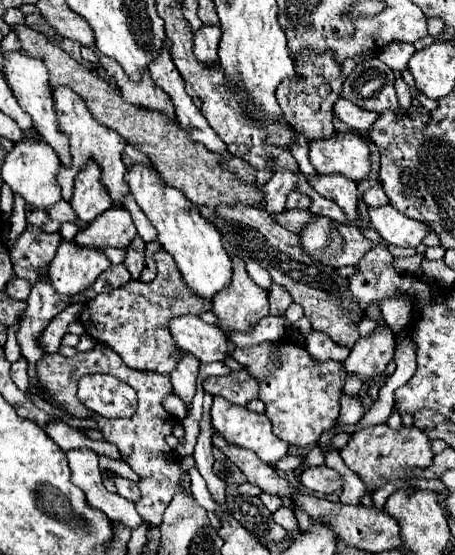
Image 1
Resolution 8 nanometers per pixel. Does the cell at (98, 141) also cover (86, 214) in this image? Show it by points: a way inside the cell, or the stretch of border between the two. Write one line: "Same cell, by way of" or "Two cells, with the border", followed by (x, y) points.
Two cells, with the border (69, 202), (74, 193), (74, 179), (76, 175), (92, 158), (102, 168), (101, 182), (108, 188), (115, 206)

